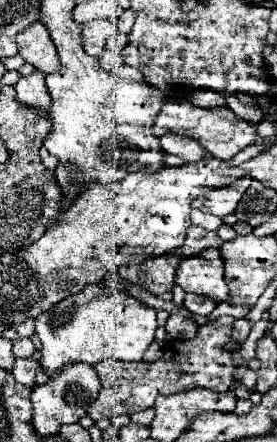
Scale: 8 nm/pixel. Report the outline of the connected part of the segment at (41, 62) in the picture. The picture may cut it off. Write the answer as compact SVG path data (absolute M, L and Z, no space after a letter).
M36 21L34 25L26 27L22 33L16 37L20 55L26 59L26 63L34 65L42 73L56 73L60 67L56 47L46 31L46 27Z

